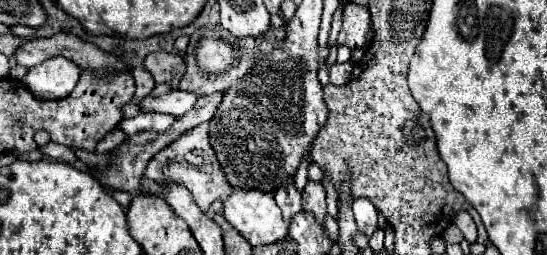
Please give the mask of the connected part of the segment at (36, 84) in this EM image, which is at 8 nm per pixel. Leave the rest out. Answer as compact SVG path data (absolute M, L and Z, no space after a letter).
M54 56L38 66L28 68L24 84L40 100L58 100L72 92L78 78L80 68L76 68L76 64L72 64L68 58Z

